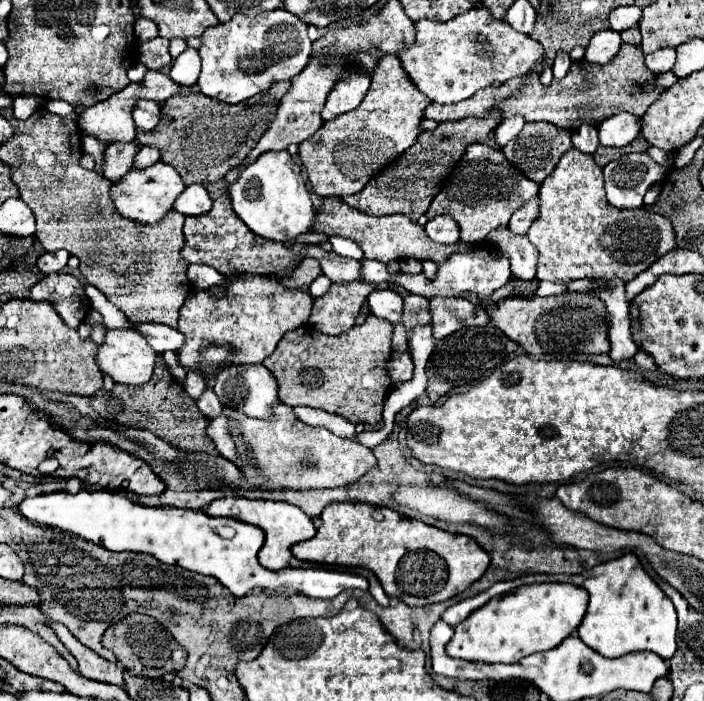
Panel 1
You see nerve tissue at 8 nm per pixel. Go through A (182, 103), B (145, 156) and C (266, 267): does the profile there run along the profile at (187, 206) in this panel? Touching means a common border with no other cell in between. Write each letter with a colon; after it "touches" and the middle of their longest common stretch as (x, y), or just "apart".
A: touches (197, 183)
B: apart
C: touches (202, 213)

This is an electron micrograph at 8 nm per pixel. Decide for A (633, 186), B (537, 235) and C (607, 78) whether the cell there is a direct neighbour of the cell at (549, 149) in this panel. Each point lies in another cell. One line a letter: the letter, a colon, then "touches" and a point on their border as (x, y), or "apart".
A: apart
B: touches (557, 164)
C: touches (551, 123)

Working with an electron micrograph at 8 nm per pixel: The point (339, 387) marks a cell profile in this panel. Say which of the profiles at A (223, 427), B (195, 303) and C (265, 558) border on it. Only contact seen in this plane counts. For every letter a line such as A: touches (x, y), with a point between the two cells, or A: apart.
A: touches (286, 404)
B: touches (281, 338)
C: apart

